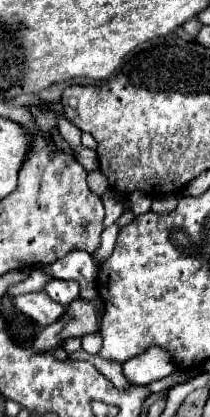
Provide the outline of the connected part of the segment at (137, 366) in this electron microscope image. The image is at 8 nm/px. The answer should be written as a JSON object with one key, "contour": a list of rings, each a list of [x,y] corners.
{"contour":[[[159,347],[147,349],[143,355],[123,363],[123,375],[131,385],[147,385],[151,381],[171,375],[173,371],[175,365],[171,355]]]}

